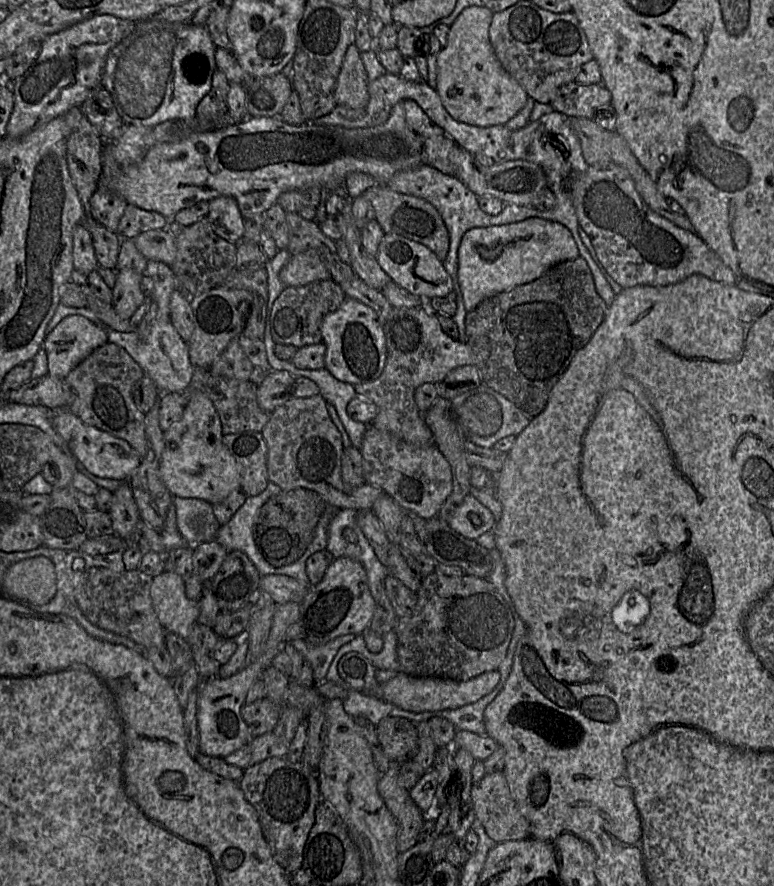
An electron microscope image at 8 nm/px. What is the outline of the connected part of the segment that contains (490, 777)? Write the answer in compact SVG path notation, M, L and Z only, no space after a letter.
M503 772L486 774L478 783L473 784L471 798L476 819L494 842L501 843L531 838L531 826L511 796Z

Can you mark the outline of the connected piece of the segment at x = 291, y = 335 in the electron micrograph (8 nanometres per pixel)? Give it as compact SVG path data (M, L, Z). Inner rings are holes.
M332 280L315 281L304 286L285 287L274 301L267 319L267 331L276 344L301 348L322 342L321 322L346 299L342 288Z

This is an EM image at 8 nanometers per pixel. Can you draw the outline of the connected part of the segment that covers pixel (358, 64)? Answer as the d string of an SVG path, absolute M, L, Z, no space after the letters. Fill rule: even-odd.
M353 44L345 53L334 89L337 106L363 109L368 104L369 80L360 54L359 49Z

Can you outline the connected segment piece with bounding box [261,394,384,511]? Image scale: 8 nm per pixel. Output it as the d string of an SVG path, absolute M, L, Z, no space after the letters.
M317 394L305 398L289 398L269 414L261 431L267 445L267 476L270 482L282 490L306 488L317 492L327 505L339 510L351 508L357 511L372 509L374 502L384 493L380 488L364 483L356 488L345 487L341 478L341 457L344 451L342 437L332 422L326 400Z

